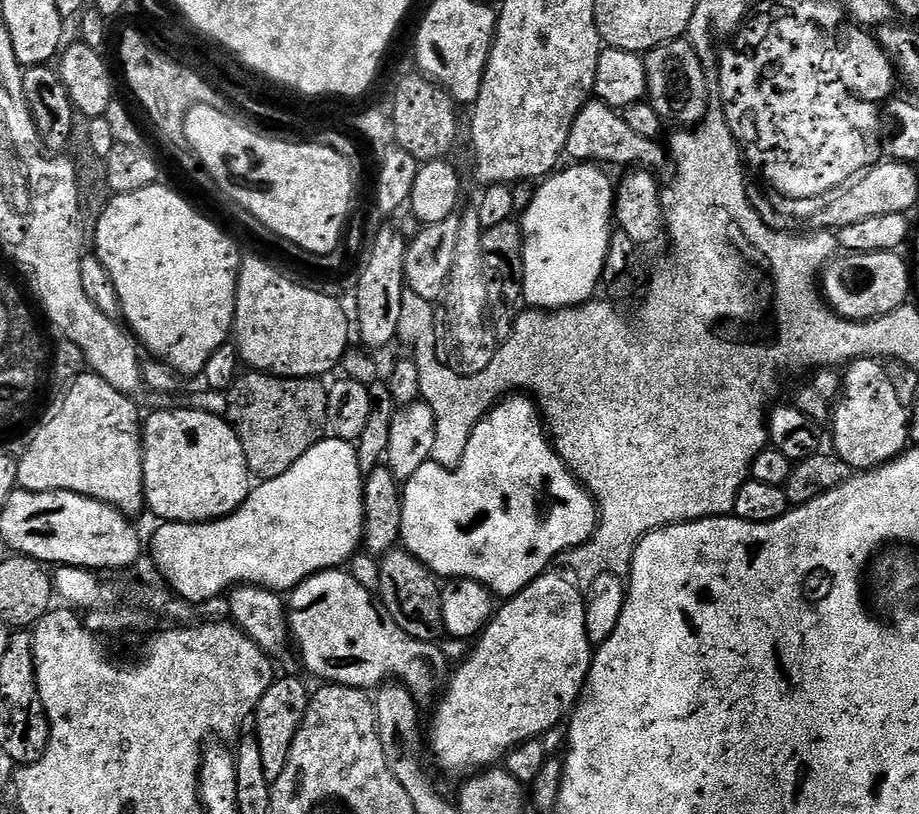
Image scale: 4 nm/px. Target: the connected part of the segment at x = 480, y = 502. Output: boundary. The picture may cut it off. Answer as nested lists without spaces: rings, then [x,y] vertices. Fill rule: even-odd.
[[[512,394],[500,400],[495,407],[477,422],[476,428],[470,434],[469,445],[462,455],[461,464],[453,470],[443,468],[435,460],[428,460],[418,471],[403,485],[402,495],[404,505],[402,506],[402,530],[400,540],[404,551],[414,558],[418,558],[437,577],[451,578],[455,580],[476,580],[482,586],[489,589],[493,597],[507,598],[516,596],[530,582],[534,582],[539,576],[549,571],[548,563],[555,556],[563,557],[572,551],[573,548],[587,542],[596,532],[598,523],[598,509],[592,495],[584,489],[583,484],[573,476],[572,471],[562,462],[562,458],[552,447],[549,437],[546,435],[546,425],[540,415],[540,409],[536,401],[524,394]]]

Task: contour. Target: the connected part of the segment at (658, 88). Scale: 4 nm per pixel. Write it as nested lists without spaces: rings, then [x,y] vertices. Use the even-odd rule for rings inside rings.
[[[672,40],[660,47],[652,48],[643,55],[646,74],[646,99],[654,107],[660,119],[684,128],[695,127],[704,120],[710,107],[705,65],[698,58],[690,40]]]

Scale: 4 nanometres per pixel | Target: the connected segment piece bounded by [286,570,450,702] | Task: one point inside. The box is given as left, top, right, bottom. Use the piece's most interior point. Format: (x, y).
(346, 636)

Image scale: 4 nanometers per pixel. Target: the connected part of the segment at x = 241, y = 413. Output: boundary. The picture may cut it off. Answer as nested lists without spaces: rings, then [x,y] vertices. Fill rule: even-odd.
[[[248,370],[237,375],[236,381],[227,389],[226,395],[229,402],[226,419],[242,442],[248,471],[261,481],[273,480],[286,474],[286,470],[290,470],[290,466],[294,466],[294,462],[298,462],[298,458],[302,458],[302,454],[306,454],[310,446],[325,439],[328,388],[323,379],[306,376],[273,376],[270,372]]]

